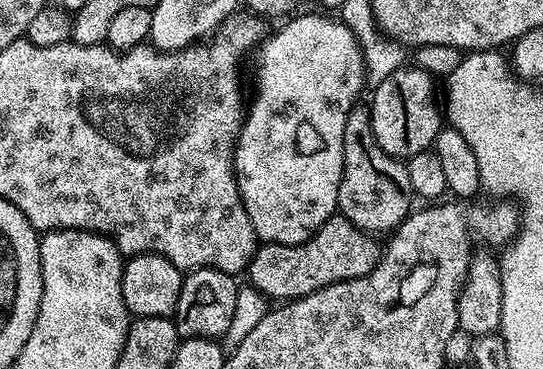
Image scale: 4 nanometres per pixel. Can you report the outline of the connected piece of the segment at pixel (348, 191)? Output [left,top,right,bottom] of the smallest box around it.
[337,105,412,233]

